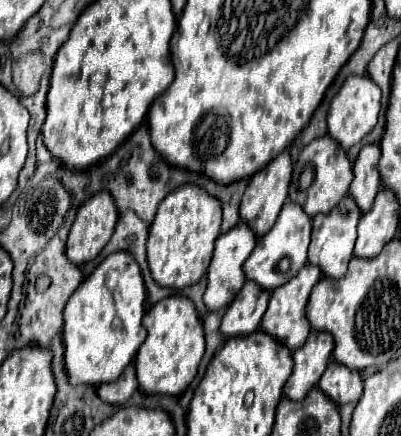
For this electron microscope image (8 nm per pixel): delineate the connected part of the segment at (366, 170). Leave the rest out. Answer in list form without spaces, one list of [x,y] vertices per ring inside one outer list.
[[[368,144],[360,150],[354,162],[354,180],[350,184],[350,196],[360,206],[360,212],[366,214],[382,188],[380,174],[378,174],[378,160],[380,160],[380,146]]]

